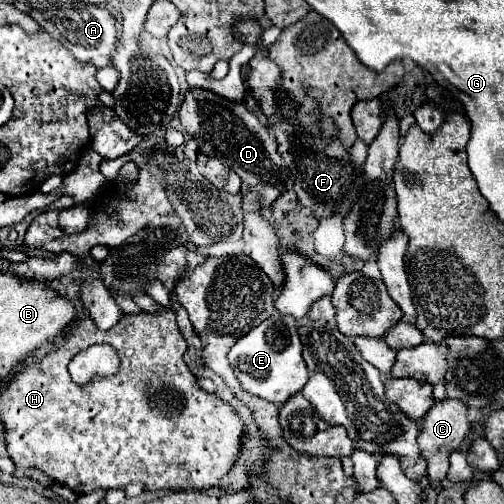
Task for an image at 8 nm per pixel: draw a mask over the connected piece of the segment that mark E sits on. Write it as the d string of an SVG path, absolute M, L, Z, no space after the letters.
M279 312L261 322L249 334L241 336L229 350L227 358L245 392L265 398L277 406L283 406L293 394L301 392L301 388L309 380L309 370L301 356L297 322L293 316L283 316Z

